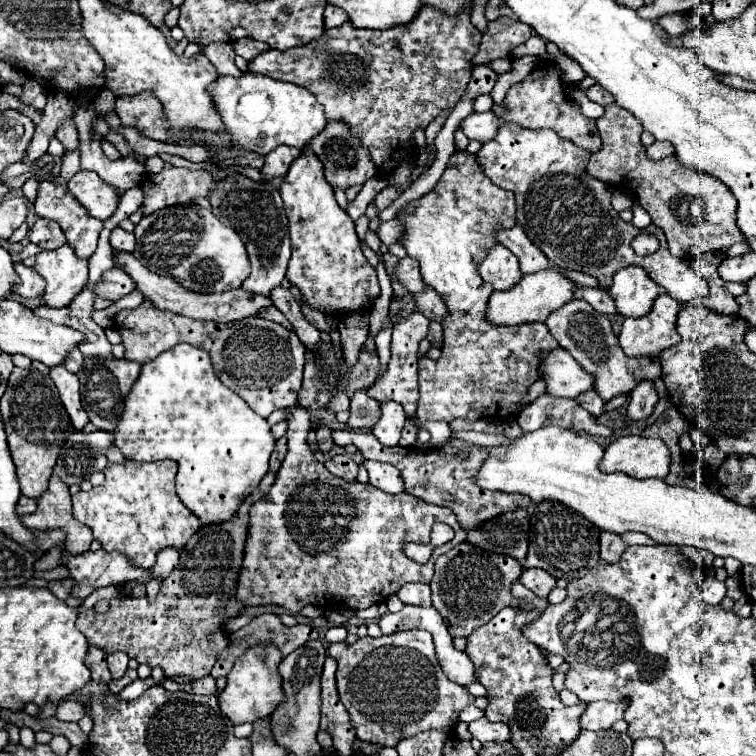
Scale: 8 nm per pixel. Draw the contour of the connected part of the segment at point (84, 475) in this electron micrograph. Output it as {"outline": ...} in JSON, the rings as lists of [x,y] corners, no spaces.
{"outline":[[[96,430],[92,434],[74,432],[64,448],[54,468],[54,474],[60,476],[66,484],[82,484],[96,470],[104,472],[108,466],[106,450],[114,444],[114,432]]]}

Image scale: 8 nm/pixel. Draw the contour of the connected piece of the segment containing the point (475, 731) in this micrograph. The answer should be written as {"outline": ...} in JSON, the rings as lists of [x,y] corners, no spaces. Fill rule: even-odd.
{"outline":[[[486,718],[474,720],[468,724],[472,738],[478,738],[482,744],[486,742],[506,742],[510,736],[510,728],[504,722],[490,722]]]}

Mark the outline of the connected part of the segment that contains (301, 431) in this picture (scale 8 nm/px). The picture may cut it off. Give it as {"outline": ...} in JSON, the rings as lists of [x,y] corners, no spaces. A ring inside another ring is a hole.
{"outline":[[[294,408],[294,410],[290,412],[290,416],[288,416],[288,432],[286,432],[288,452],[286,452],[286,458],[284,458],[280,470],[278,470],[276,482],[274,482],[274,486],[270,488],[272,492],[268,492],[266,496],[262,496],[258,502],[254,502],[254,504],[250,506],[250,514],[248,514],[248,516],[250,516],[250,520],[248,520],[248,536],[246,536],[246,546],[244,546],[244,564],[242,564],[242,572],[240,572],[240,580],[238,580],[238,592],[236,592],[238,600],[242,600],[244,606],[278,604],[278,606],[286,608],[290,614],[298,614],[298,612],[300,612],[304,606],[308,606],[308,604],[312,604],[312,606],[322,606],[322,608],[328,608],[328,610],[330,610],[330,598],[332,598],[334,604],[336,604],[336,600],[338,600],[340,606],[348,606],[348,608],[360,610],[360,608],[368,608],[368,606],[372,606],[372,604],[384,602],[388,596],[396,594],[396,592],[398,592],[404,584],[408,584],[408,582],[428,584],[428,582],[432,580],[432,576],[434,576],[434,562],[436,562],[436,558],[438,558],[440,554],[448,552],[452,546],[456,546],[456,544],[460,544],[460,542],[466,540],[466,532],[460,528],[460,524],[458,524],[458,520],[456,520],[456,514],[454,514],[450,508],[446,508],[446,506],[428,504],[428,502],[424,502],[424,500],[420,500],[420,498],[416,498],[416,496],[410,496],[408,492],[384,494],[384,492],[380,492],[378,488],[374,488],[372,484],[360,484],[358,480],[348,482],[348,480],[344,480],[344,478],[332,476],[332,474],[312,456],[308,444],[304,442],[304,436],[308,436],[308,430],[310,430],[310,428],[312,428],[312,424],[310,424],[310,414],[308,414],[308,410],[304,410],[304,408]],[[436,522],[450,524],[450,526],[454,528],[454,532],[456,532],[456,536],[454,536],[450,542],[446,542],[444,546],[434,548],[434,550],[432,550],[432,556],[430,556],[430,560],[428,560],[426,564],[416,564],[414,560],[408,560],[408,556],[402,552],[402,546],[400,546],[400,544],[402,544],[402,542],[430,544],[430,530],[432,530],[432,526],[434,526]]]}

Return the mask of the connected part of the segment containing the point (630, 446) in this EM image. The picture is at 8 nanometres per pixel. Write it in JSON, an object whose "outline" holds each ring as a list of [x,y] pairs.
{"outline":[[[624,436],[606,448],[600,470],[624,472],[634,478],[666,478],[670,474],[670,450],[660,438]]]}

